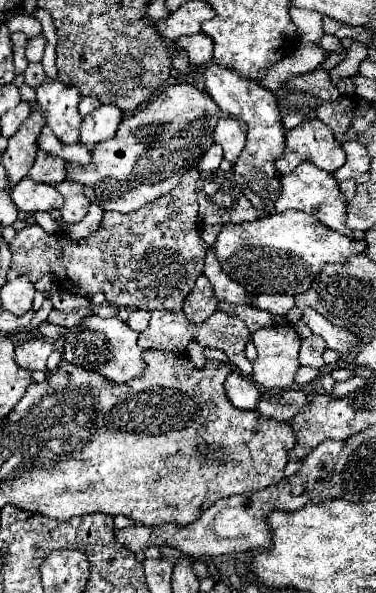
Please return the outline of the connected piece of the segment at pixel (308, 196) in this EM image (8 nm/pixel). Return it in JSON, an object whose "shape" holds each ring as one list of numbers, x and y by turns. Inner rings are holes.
{"shape":[[308,161,300,163,294,173,282,177,280,181,280,197,276,199,276,211,290,211,290,209,314,213,326,227,342,235,350,233,350,237,354,237,354,231,350,231,346,225,346,201,338,189,338,181,330,173,314,167]]}

